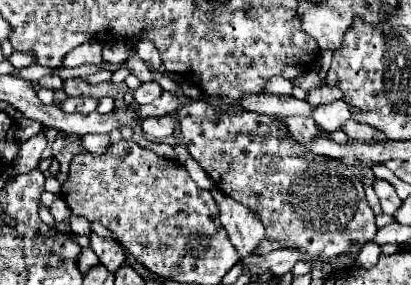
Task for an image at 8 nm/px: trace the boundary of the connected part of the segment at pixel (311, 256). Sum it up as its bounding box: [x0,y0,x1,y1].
[177,100,377,262]

